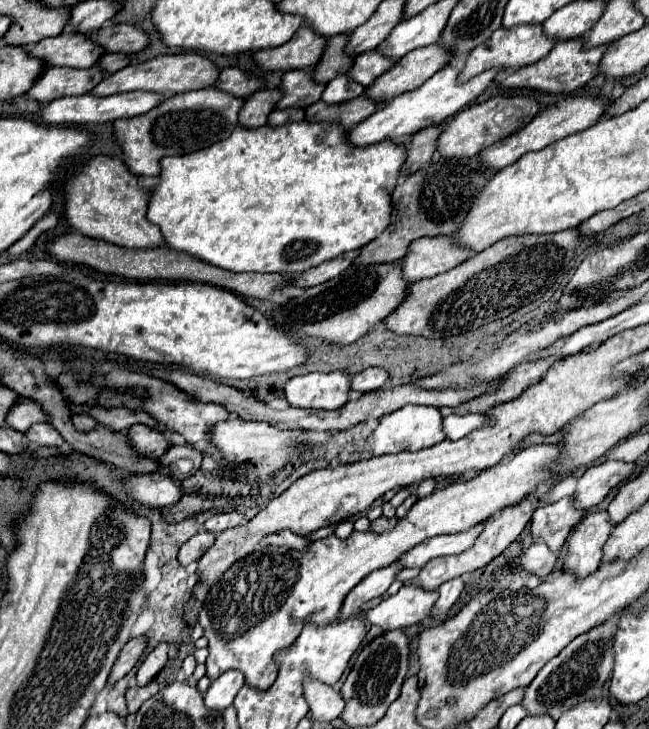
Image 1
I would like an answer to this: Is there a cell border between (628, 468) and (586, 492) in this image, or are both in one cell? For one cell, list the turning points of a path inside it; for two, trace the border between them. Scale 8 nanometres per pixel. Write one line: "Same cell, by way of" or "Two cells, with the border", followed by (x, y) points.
Same cell, by way of (598, 474), (589, 493)

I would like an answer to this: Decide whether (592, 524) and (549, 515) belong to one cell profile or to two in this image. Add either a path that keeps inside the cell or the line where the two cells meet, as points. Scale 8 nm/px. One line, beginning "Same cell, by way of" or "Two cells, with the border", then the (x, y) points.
Two cells, with the border (568, 540), (568, 536), (570, 536), (570, 534), (573, 532), (575, 525), (578, 525), (579, 521), (585, 518), (587, 511)

